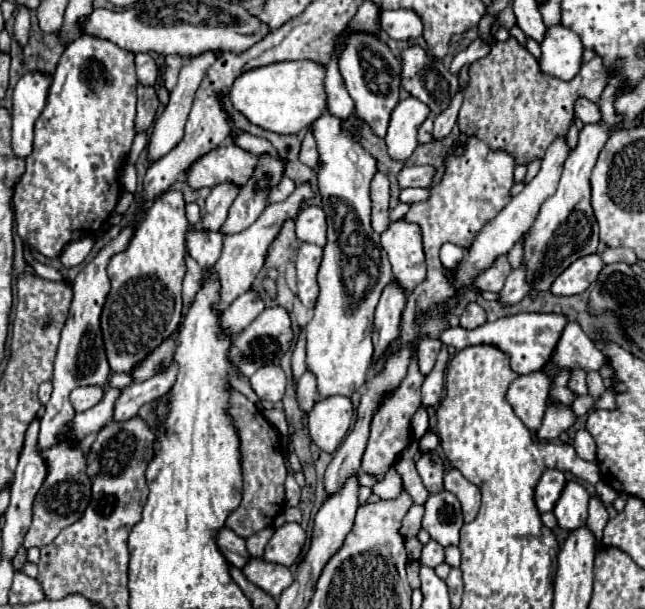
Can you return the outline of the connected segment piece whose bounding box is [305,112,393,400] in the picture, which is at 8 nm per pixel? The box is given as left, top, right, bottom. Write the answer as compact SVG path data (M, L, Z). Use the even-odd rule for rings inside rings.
M329 112L315 120L313 134L321 156L317 184L323 210L327 214L327 246L319 270L319 298L315 304L315 316L305 328L305 338L307 370L315 374L317 394L323 400L331 394L351 396L365 384L367 370L371 368L373 358L371 334L375 330L375 306L393 274L387 252L379 246L379 234L373 232L369 218L369 182L377 172L375 160L363 150L359 142L351 138L351 134L341 130L341 120L333 118ZM351 260L359 262L359 266L351 266ZM361 280L367 284L365 292L359 292L357 288L357 282ZM353 282L357 292L349 290L349 284Z

